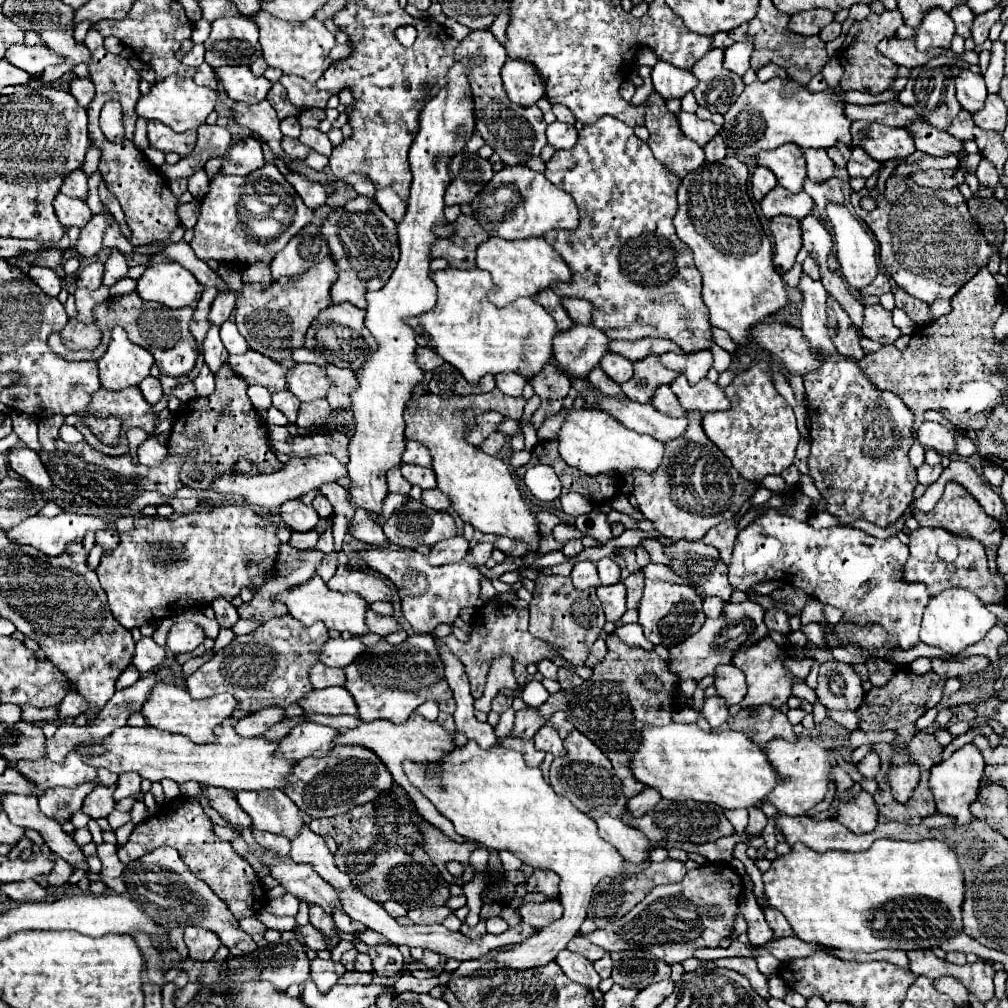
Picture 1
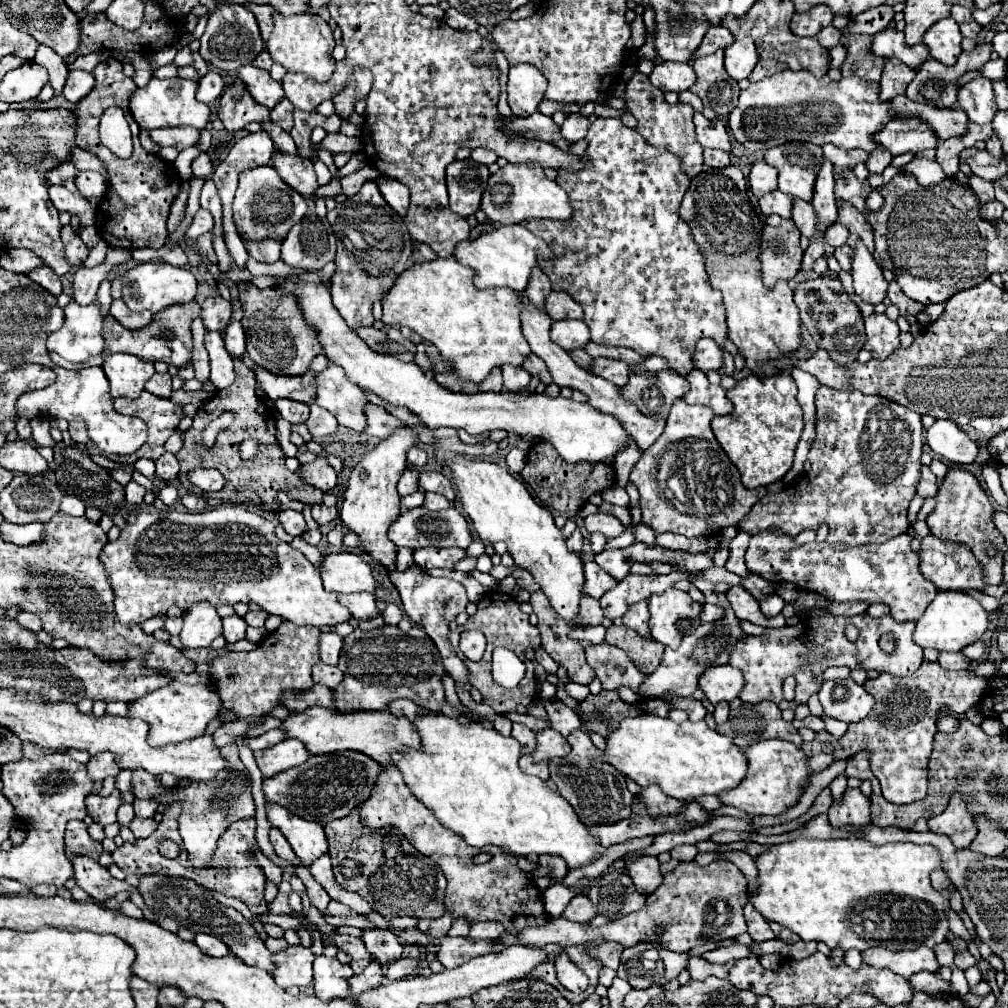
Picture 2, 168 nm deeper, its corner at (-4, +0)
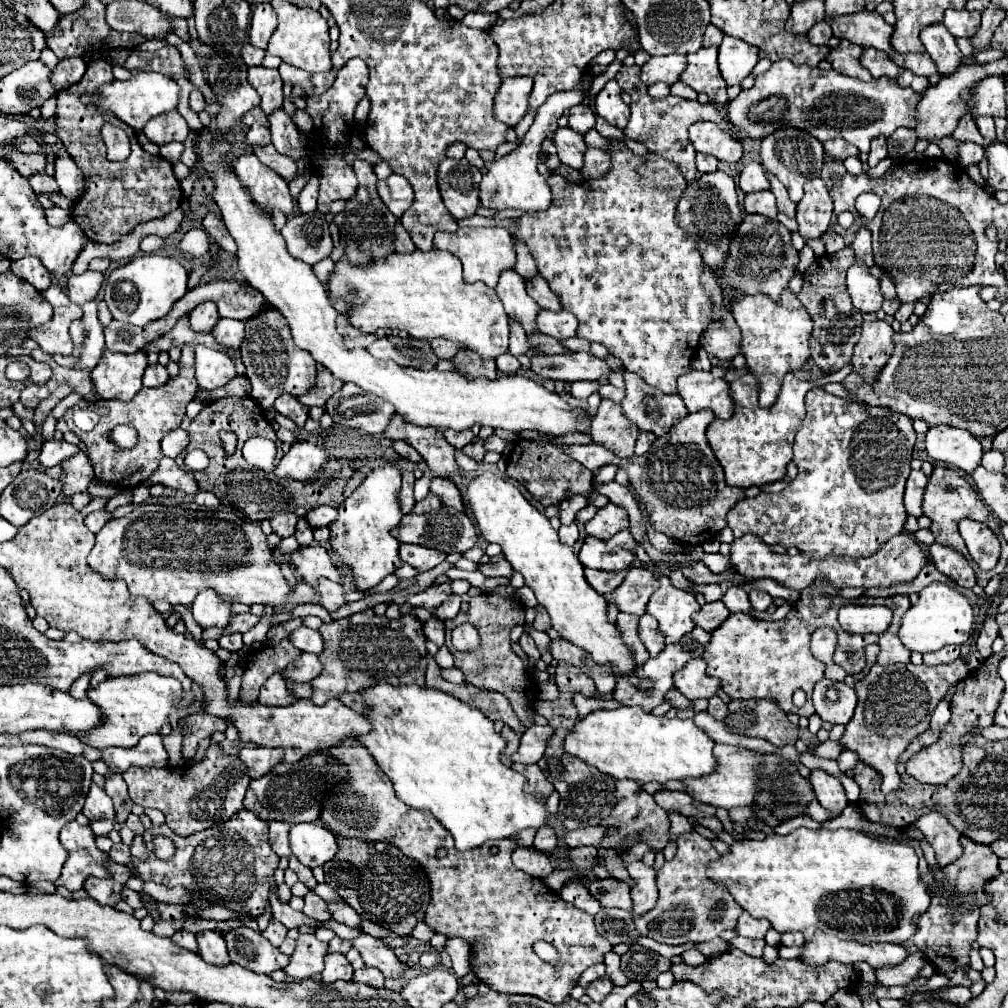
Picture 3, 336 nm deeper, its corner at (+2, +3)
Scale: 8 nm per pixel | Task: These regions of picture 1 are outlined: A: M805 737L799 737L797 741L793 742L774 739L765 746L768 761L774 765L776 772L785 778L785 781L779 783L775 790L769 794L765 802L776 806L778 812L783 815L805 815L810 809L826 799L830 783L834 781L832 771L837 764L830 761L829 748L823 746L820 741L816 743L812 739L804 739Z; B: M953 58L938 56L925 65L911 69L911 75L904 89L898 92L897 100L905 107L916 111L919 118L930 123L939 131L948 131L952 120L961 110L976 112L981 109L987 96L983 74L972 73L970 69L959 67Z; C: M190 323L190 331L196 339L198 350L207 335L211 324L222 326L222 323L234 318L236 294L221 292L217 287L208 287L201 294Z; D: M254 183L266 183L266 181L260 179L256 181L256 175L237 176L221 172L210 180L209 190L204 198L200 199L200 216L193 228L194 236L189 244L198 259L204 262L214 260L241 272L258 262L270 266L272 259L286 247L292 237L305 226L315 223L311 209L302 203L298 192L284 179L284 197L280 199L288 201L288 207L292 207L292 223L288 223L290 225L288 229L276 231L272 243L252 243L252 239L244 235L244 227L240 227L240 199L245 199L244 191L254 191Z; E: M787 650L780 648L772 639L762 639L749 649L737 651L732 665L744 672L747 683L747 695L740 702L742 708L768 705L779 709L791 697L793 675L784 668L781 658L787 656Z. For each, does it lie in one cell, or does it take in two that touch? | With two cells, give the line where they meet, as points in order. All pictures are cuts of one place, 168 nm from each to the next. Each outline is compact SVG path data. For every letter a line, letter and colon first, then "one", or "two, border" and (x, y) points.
A: one
B: two, border (961, 69), (955, 76), (954, 89), (956, 100), (962, 109)
C: two, border (220, 291), (213, 298), (210, 305), (207, 318), (211, 323)
D: one
E: one

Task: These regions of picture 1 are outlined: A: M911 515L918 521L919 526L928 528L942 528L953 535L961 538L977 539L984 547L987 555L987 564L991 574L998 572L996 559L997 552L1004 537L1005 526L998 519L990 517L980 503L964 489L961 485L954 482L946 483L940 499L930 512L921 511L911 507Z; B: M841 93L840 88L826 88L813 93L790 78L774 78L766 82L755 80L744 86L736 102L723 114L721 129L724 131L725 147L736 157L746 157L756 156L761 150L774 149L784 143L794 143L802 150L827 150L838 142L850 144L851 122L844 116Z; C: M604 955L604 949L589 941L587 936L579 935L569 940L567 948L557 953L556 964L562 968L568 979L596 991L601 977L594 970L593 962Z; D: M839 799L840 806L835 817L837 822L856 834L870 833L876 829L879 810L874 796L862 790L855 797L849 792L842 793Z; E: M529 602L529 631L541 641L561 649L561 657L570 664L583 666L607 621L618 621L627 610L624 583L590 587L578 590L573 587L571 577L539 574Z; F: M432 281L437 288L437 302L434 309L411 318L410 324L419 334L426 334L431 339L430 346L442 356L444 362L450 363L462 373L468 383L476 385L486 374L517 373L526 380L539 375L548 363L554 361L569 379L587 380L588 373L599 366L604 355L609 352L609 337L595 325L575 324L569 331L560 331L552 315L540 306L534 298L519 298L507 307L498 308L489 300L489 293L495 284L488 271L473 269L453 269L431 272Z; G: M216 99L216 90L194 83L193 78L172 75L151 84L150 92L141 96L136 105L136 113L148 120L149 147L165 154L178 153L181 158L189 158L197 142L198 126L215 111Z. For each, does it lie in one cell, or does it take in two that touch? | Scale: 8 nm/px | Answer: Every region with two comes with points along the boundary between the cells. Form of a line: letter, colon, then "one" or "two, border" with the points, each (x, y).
A: one
B: one
C: two, border (566, 948), (585, 956), (592, 962)
D: one
E: two, border (597, 588), (596, 596), (606, 621)
F: two, border (560, 331), (552, 341), (553, 360)
G: two, border (148, 120), (151, 118), (161, 120), (177, 132), (190, 129), (196, 130)

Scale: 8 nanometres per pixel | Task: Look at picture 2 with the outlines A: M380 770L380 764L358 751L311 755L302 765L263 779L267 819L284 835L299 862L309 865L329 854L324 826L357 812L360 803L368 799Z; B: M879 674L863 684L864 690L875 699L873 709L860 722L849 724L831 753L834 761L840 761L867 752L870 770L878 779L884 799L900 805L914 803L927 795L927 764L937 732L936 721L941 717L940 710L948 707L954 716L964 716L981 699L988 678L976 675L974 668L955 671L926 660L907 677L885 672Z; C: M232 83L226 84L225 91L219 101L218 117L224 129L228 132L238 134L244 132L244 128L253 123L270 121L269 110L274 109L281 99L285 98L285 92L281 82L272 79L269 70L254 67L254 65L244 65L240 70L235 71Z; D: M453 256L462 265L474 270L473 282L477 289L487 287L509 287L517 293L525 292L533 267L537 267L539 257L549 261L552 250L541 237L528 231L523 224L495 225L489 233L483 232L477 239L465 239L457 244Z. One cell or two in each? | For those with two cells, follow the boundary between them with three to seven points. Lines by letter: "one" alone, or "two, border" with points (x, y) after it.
A: two, border (266, 804), (270, 802), (282, 806), (301, 818), (319, 822), (323, 826)
B: one
C: two, border (235, 76), (242, 81), (247, 91), (257, 102), (269, 109)
D: one

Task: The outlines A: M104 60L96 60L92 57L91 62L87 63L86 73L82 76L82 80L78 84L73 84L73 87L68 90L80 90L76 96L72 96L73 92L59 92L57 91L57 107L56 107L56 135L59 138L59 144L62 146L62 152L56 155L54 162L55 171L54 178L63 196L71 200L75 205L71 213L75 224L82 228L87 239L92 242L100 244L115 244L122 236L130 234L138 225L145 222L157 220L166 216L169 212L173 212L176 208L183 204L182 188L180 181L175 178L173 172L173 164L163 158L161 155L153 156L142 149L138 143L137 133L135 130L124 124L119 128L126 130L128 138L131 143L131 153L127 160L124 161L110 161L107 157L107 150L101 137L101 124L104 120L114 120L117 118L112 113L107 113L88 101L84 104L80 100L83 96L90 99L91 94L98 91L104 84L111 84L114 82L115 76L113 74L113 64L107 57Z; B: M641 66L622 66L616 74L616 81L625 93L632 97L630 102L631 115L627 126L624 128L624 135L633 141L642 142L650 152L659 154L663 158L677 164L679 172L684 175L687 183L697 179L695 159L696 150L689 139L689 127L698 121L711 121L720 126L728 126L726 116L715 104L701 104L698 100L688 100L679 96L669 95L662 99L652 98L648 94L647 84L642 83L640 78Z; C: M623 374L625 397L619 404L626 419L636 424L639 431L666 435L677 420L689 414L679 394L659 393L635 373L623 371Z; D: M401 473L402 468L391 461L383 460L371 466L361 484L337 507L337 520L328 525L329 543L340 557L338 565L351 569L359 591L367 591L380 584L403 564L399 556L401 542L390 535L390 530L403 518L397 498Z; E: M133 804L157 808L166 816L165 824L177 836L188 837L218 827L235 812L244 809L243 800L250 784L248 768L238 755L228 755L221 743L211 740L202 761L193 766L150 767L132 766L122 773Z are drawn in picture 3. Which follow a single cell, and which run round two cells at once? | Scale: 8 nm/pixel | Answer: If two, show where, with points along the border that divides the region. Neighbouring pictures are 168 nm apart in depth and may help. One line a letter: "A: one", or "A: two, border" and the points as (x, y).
A: two, border (62, 150), (64, 149), (67, 152), (85, 178), (83, 193), (74, 202)
B: one
C: one
D: one
E: one

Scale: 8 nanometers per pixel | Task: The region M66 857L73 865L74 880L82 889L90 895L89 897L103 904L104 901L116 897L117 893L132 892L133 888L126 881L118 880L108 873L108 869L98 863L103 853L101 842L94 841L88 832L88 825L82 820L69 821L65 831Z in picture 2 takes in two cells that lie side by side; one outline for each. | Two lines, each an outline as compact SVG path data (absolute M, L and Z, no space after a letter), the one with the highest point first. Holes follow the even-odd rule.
M82 820L69 821L65 831L65 852L70 862L79 856L98 860L103 853L101 842L94 841L88 832L88 825Z
M88 856L75 857L71 861L74 869L74 880L89 897L103 904L116 897L117 893L132 892L133 888L126 881L118 880L102 867L98 860Z

